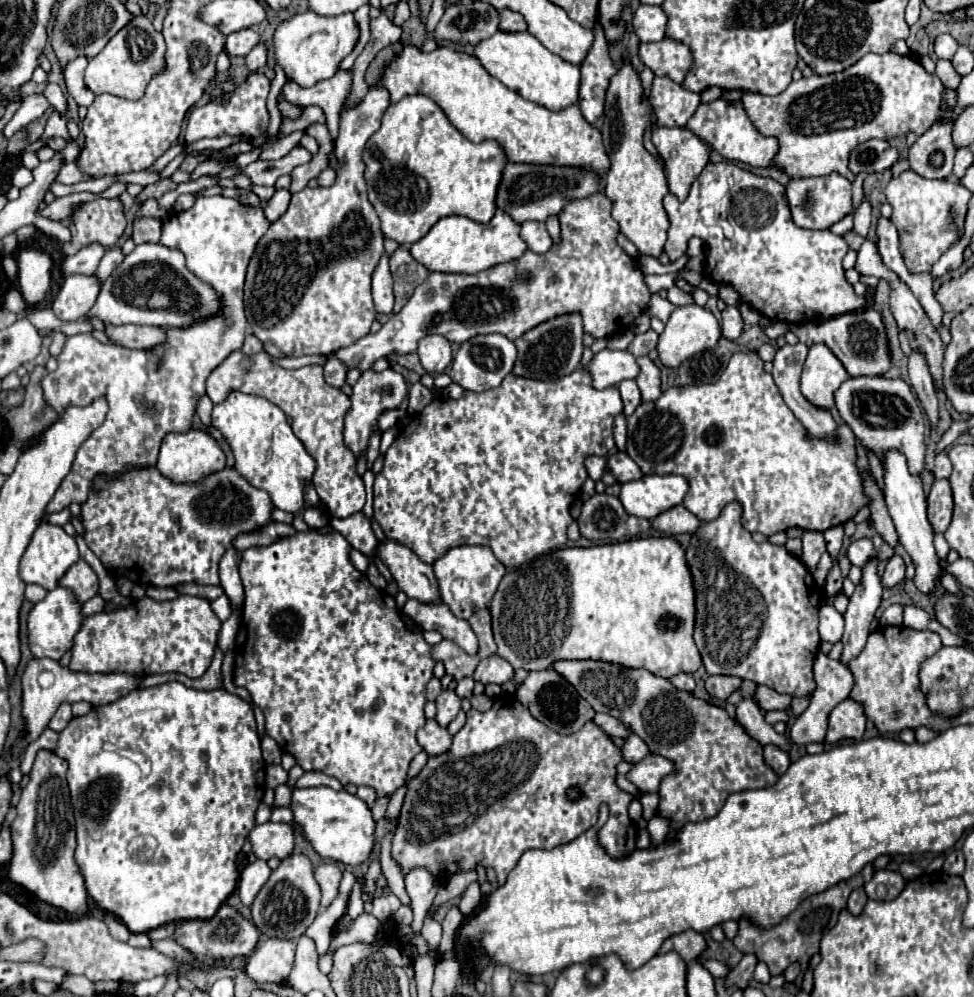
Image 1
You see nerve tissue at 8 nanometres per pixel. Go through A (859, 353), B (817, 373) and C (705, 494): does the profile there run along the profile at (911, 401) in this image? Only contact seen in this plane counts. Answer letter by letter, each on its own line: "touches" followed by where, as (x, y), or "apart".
A: touches (868, 376)
B: touches (837, 389)
C: touches (851, 431)

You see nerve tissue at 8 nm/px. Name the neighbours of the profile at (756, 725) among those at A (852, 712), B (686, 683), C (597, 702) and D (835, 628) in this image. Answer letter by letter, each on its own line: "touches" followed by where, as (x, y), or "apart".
A: apart
B: apart
C: touches (747, 732)
D: apart

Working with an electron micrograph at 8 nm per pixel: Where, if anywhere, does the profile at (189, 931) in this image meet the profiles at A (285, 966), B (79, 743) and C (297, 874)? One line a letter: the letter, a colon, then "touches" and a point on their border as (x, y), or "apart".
A: touches (255, 948)
B: touches (204, 918)
C: touches (256, 926)

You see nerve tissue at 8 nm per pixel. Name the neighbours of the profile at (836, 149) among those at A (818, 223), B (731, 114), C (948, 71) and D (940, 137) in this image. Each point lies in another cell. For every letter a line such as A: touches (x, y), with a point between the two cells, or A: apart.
A: touches (825, 175)
B: touches (760, 133)
C: touches (939, 79)
D: touches (926, 129)

